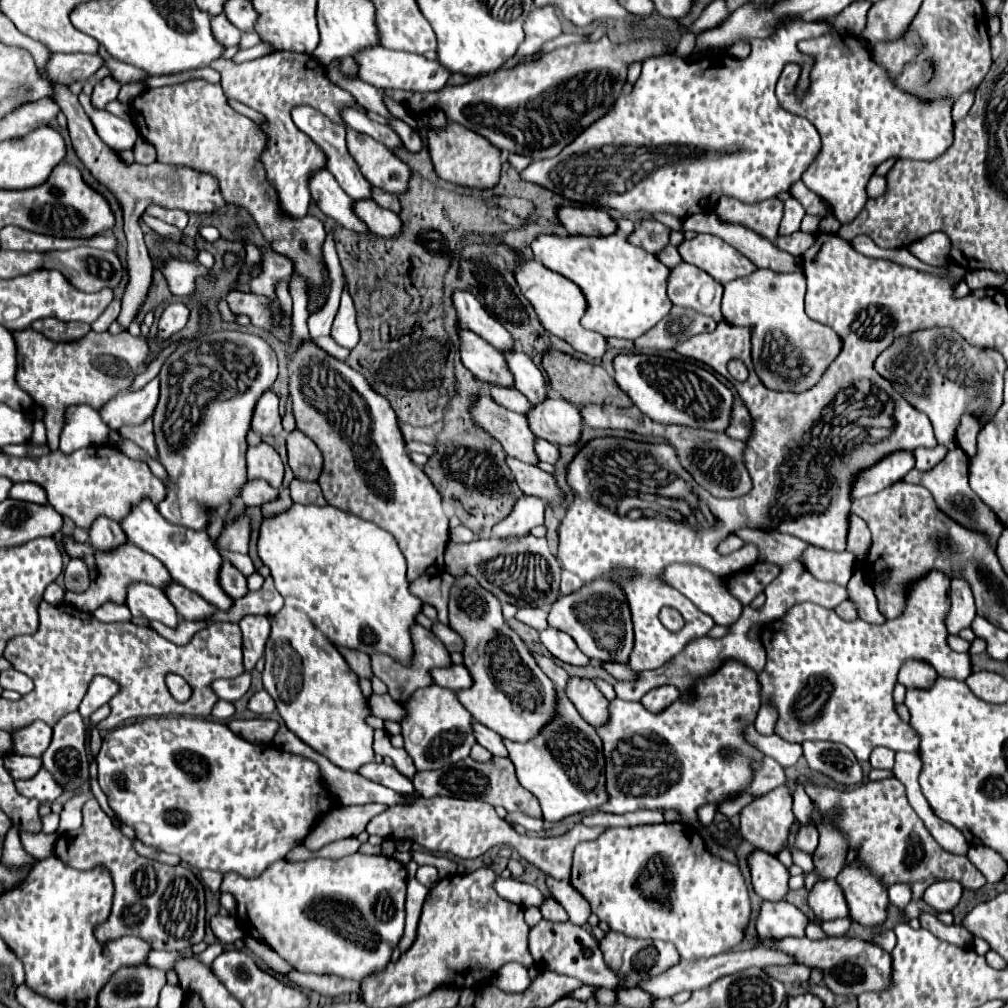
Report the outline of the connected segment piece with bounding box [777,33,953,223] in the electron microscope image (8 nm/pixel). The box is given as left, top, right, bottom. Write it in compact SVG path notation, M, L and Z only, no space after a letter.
M821 35L815 39L807 39L797 43L801 53L809 53L815 57L815 67L811 71L811 87L803 97L795 93L795 85L799 81L801 67L797 63L787 63L779 81L777 81L777 99L779 105L799 117L809 119L821 135L821 151L815 161L803 173L803 183L815 191L817 195L827 195L827 203L839 223L851 223L857 213L861 211L863 203L867 201L865 185L869 177L875 173L877 165L887 159L915 159L915 161L933 161L945 153L945 149L953 143L953 123L951 123L951 97L937 97L937 99L919 99L909 95L901 87L893 83L889 73L873 63L871 51L861 37L855 35Z

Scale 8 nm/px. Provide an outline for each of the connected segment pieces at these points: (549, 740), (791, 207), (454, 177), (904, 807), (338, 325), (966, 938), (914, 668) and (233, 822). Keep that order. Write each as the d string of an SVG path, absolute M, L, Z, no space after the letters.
M557 689L555 707L553 719L533 739L525 743L503 739L519 783L537 797L545 821L561 821L573 813L595 811L595 807L605 803L605 757L595 727L577 713L563 689Z
M787 199L783 207L785 207L785 215L779 225L779 234L790 235L800 230L800 224L806 212L801 203L795 199Z
M447 119L447 125L441 129L429 127L427 139L429 139L429 153L433 159L435 171L441 179L459 183L465 187L475 187L475 189L489 189L489 187L497 185L499 171L501 171L501 151L497 147L493 147L481 135Z
M895 777L869 781L847 791L819 785L805 787L807 795L817 803L821 813L829 813L835 807L843 809L837 825L847 835L849 847L859 849L857 859L867 863L873 873L881 875L887 887L893 883L907 883L913 889L913 899L921 899L923 891L941 879L959 881L965 889L983 887L985 877L981 875L981 871L977 871L977 867L973 867L967 857L945 853L939 843L935 843L913 807L909 807L903 789L905 787L901 787L901 781L897 781Z
M343 289L343 297L341 297L337 317L333 321L331 337L335 339L337 345L345 349L353 349L357 345L359 329L357 329L357 319L355 319L355 307L353 307L351 295L347 295L347 289Z
M921 913L919 921L921 921L923 929L931 931L933 935L937 935L939 939L943 939L947 943L953 943L953 945L965 947L965 949L973 945L973 935L963 925L945 925L939 919L931 917L929 913Z
M917 661L905 663L899 675L899 683L905 685L907 689L929 689L935 683L935 679L937 679L937 673L933 671L933 667Z
M149 717L149 719L143 719L141 723L131 723L131 725L121 725L117 729L111 729L103 737L103 743L101 743L101 749L95 757L95 761L97 761L97 769L99 769L99 785L101 785L103 793L107 795L109 807L115 811L115 815L121 819L121 823L135 829L139 841L143 841L145 845L157 847L159 851L179 855L181 861L191 867L211 869L211 871L219 871L219 873L235 871L243 877L257 877L261 871L265 871L267 865L283 859L289 849L303 843L303 839L309 833L309 827L325 811L329 811L329 801L331 801L331 795L327 793L327 789L323 789L317 763L313 763L305 757L299 757L299 755L283 753L281 749L277 749L273 745L259 747L255 743L241 739L239 735L233 735L233 731L229 731L229 727L225 723L209 721L209 719L201 719L201 717Z

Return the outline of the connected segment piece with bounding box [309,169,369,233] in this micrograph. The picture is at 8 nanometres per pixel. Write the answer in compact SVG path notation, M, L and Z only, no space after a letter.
M315 169L309 175L309 191L319 209L327 215L333 217L339 225L357 231L357 233L367 233L369 229L357 215L353 215L353 199L345 195L345 191L339 187L333 175L329 175L327 169Z

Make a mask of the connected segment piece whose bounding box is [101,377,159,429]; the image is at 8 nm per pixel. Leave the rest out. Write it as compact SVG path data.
M155 377L137 393L119 393L103 409L101 417L111 429L121 429L123 425L133 425L145 421L153 415L159 399L159 379Z

